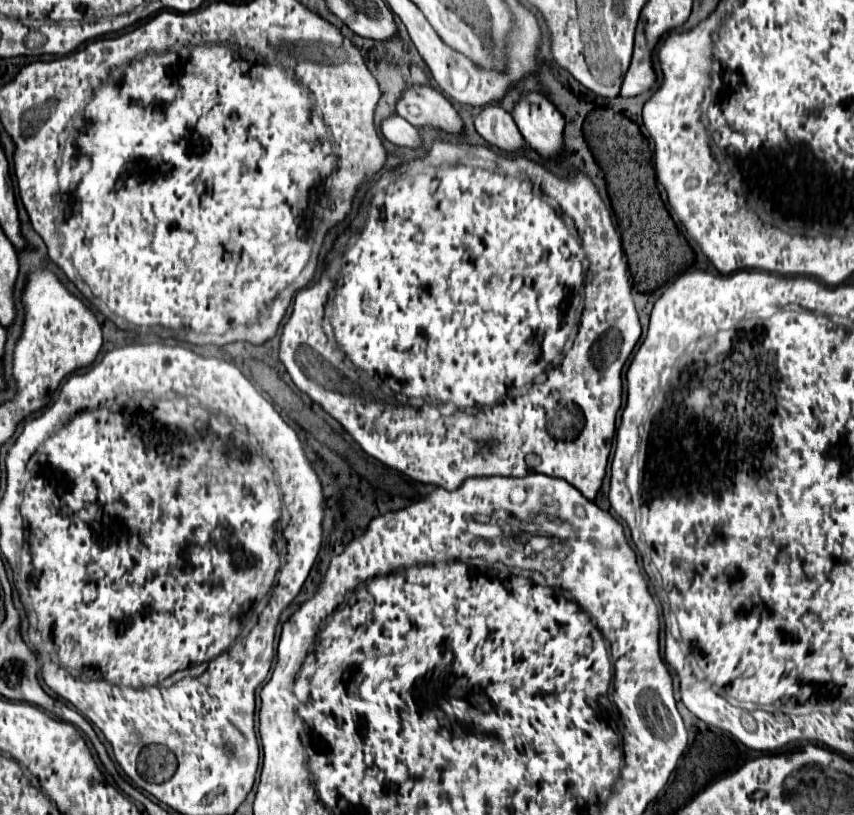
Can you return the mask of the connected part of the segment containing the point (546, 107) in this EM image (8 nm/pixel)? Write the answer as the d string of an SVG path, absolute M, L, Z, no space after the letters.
M528 90L528 98L516 102L512 118L524 140L542 156L556 156L562 148L564 116L540 92Z

